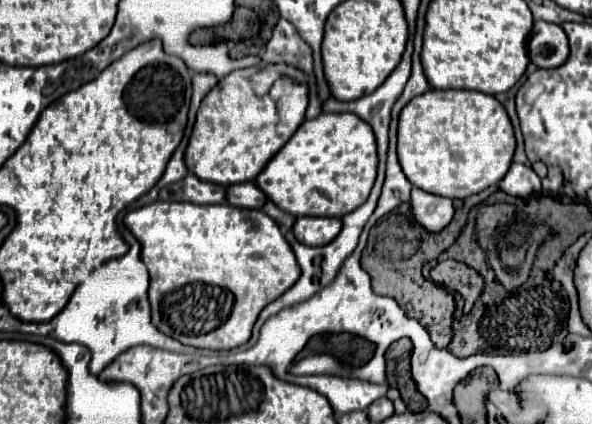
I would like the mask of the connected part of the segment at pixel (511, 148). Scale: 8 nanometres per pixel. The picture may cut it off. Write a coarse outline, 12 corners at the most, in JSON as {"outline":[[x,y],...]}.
{"outline":[[429,89],[399,117],[415,187],[465,199],[499,183],[515,131],[487,93]]}

